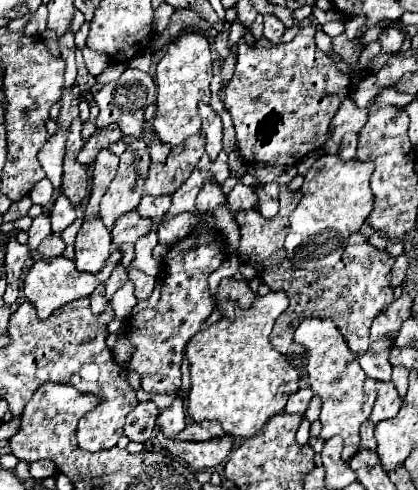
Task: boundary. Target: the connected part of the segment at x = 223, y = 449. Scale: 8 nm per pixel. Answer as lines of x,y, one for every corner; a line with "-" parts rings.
160,430
156,437
162,447
171,451
173,455
181,457
195,471
213,469
219,463
223,463
229,457
229,453
233,449
233,441
235,441
235,437
231,437
231,435
225,435
221,439
203,441
203,443
175,441
175,439
167,439

